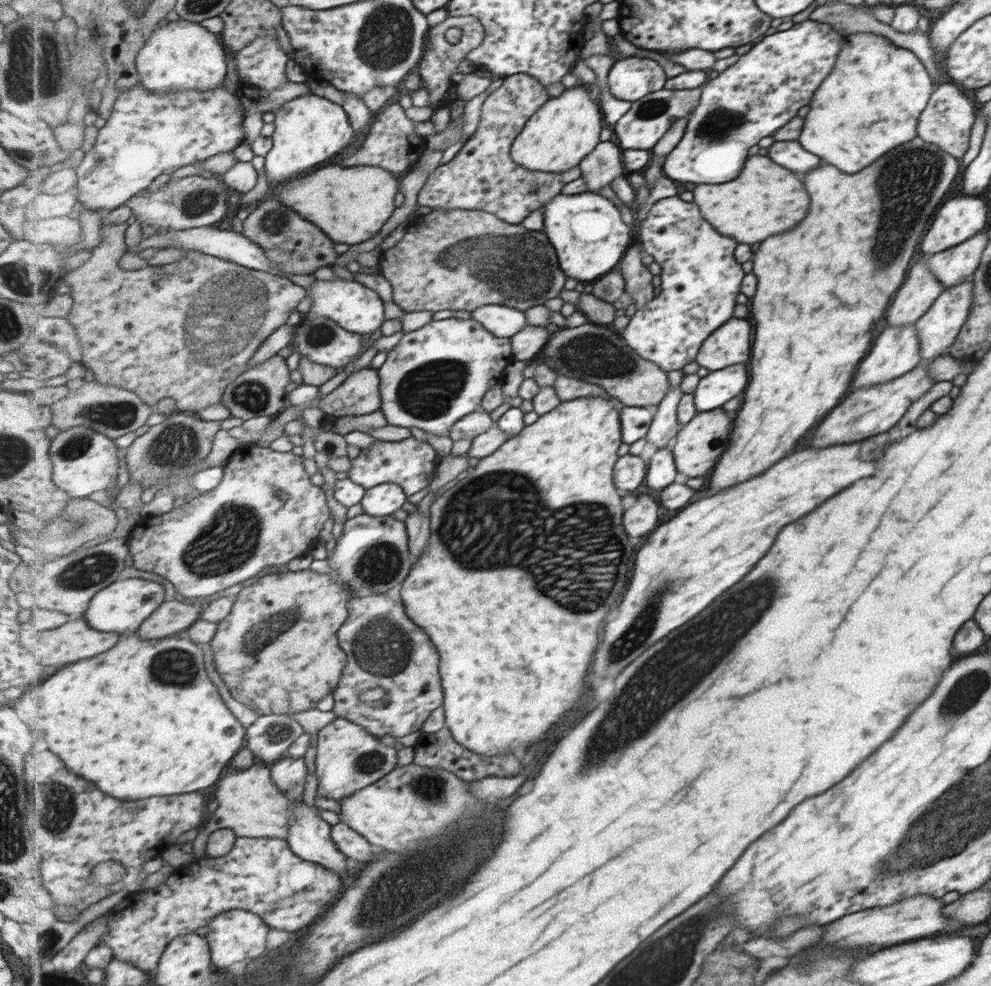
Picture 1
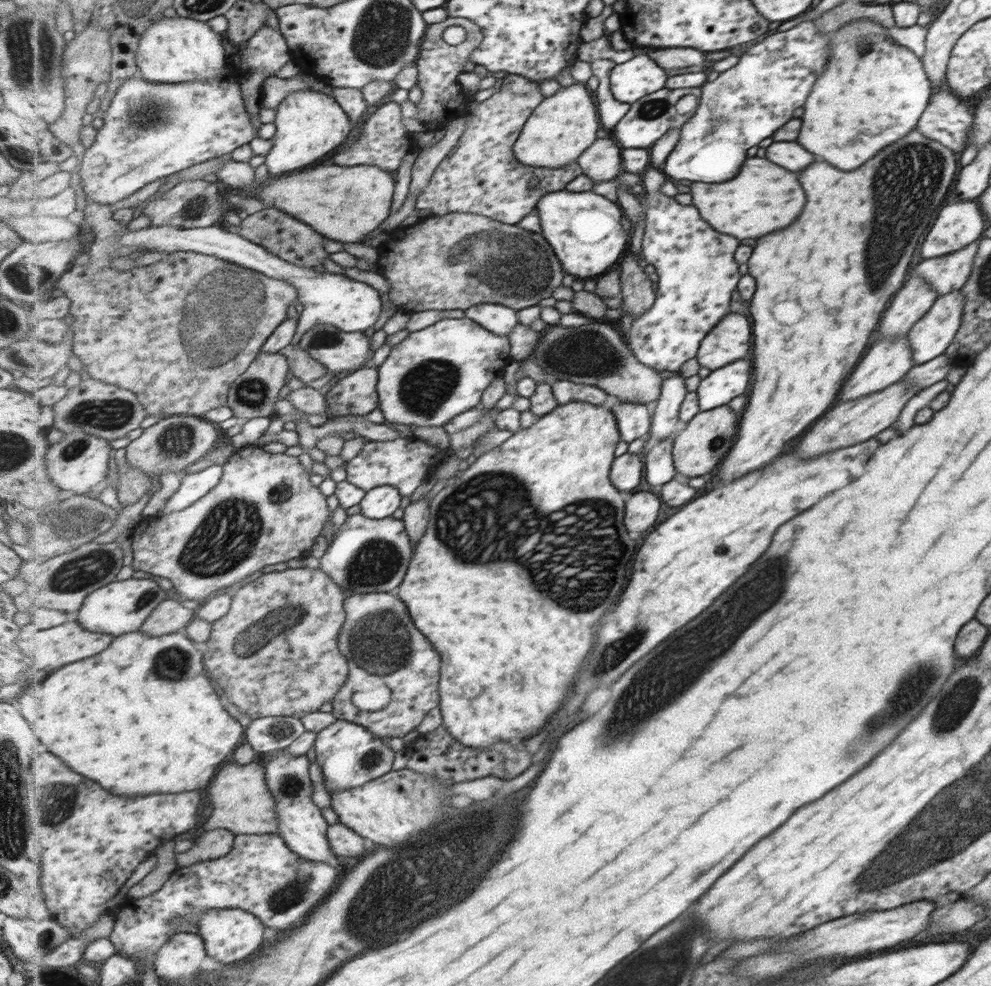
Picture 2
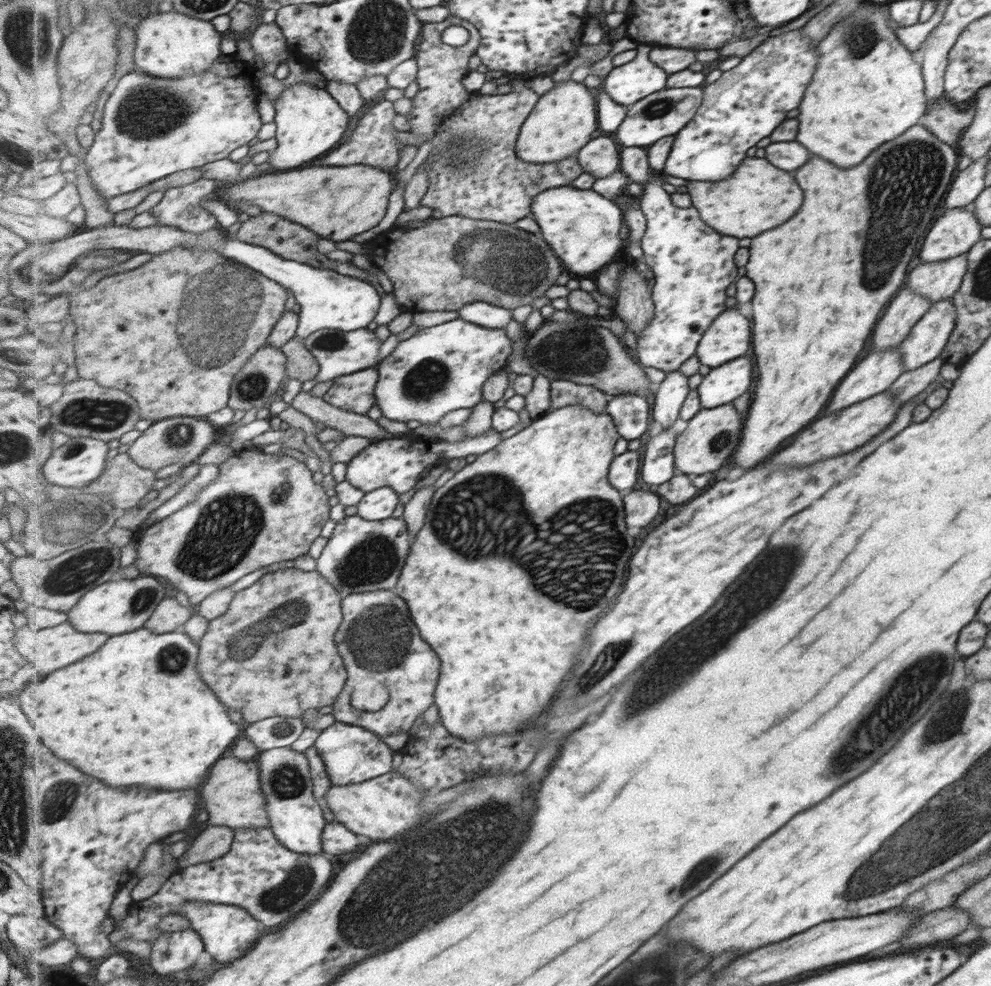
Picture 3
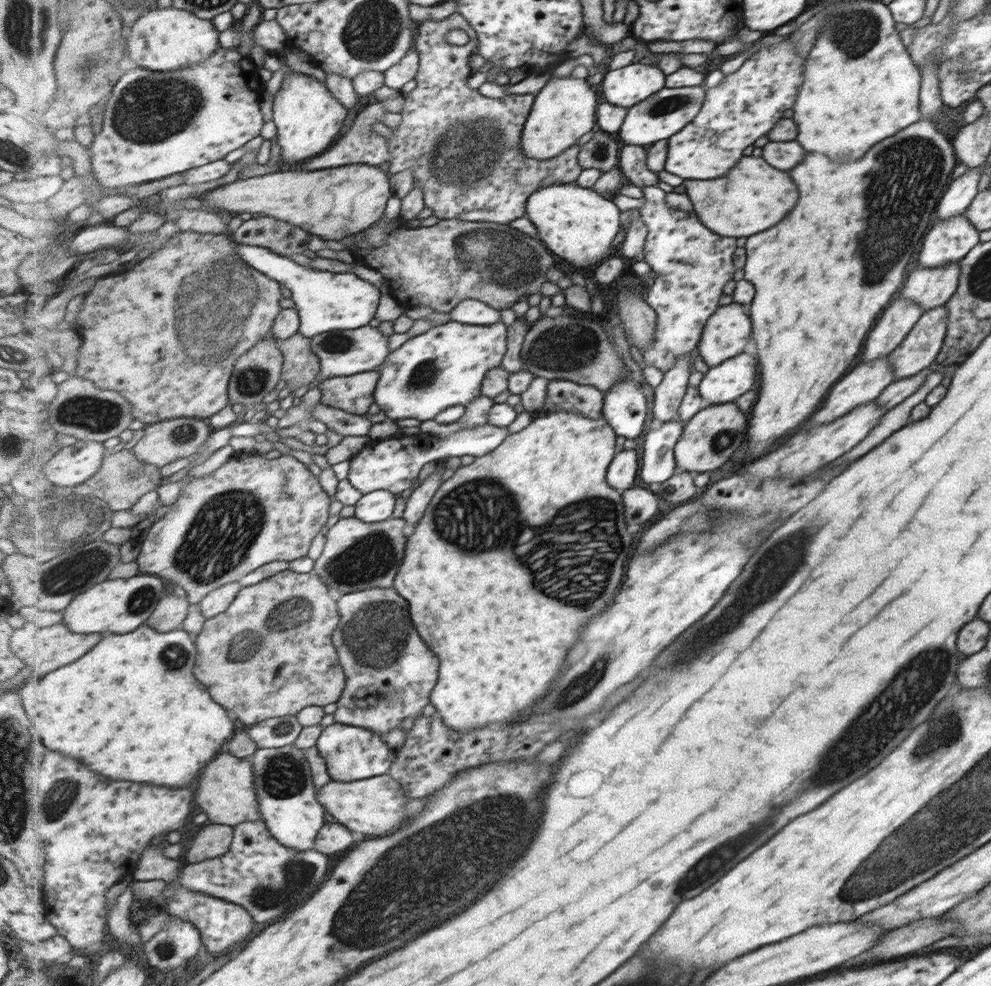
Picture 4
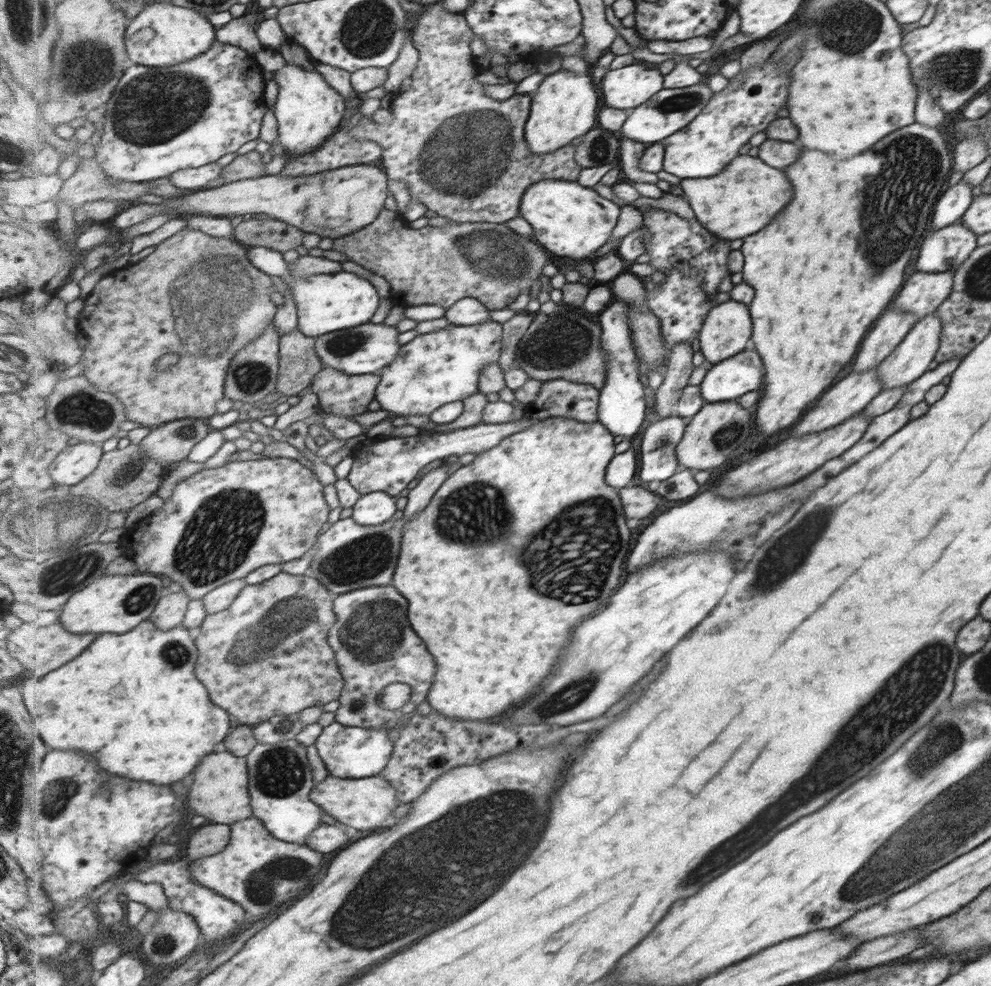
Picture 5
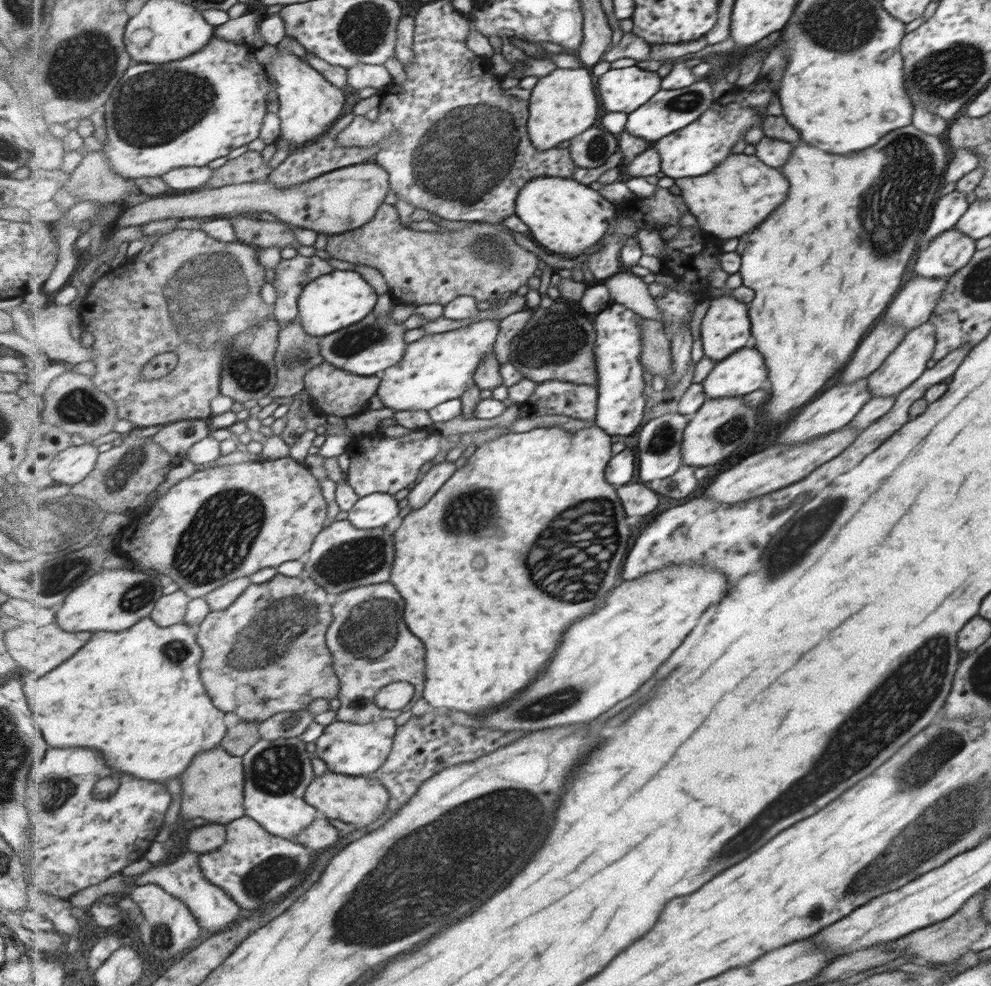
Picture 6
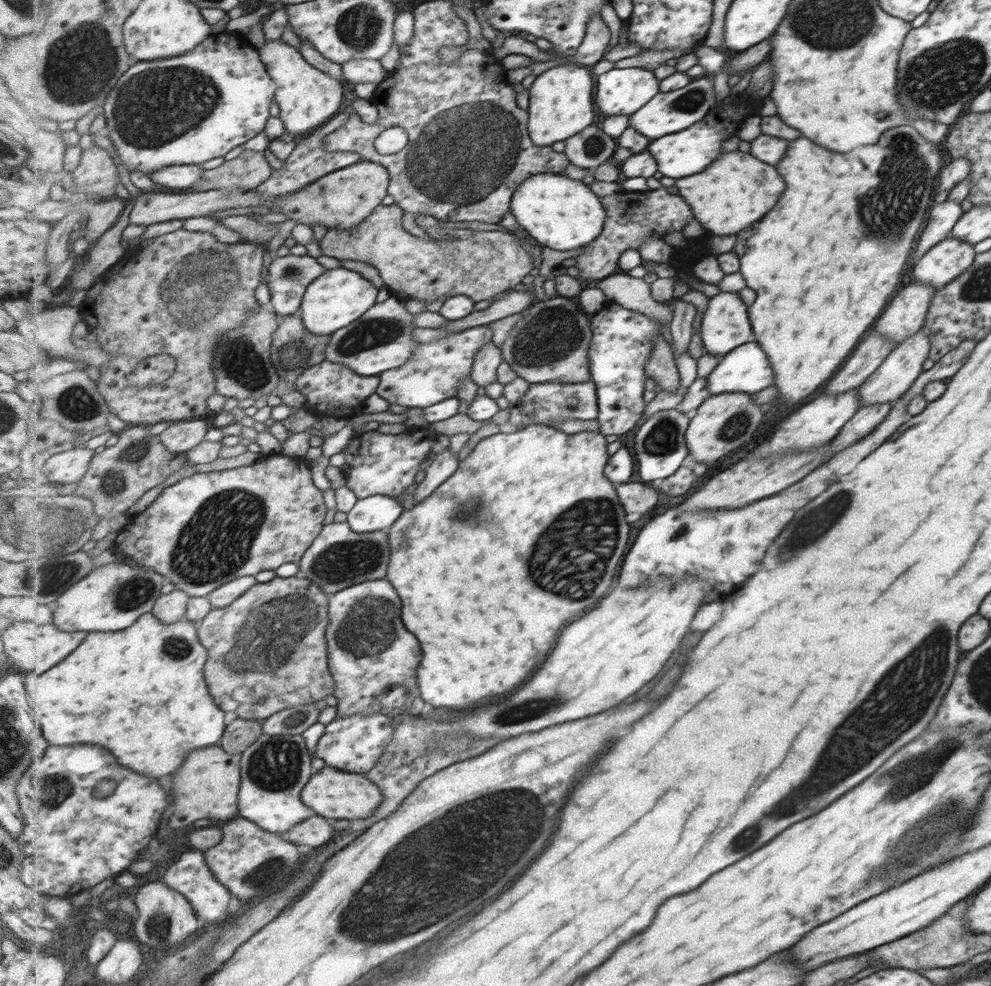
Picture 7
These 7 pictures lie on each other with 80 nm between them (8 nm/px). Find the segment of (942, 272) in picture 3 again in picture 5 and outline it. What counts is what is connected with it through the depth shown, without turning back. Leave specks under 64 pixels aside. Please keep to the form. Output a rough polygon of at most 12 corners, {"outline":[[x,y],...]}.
{"outline":[[912,272],[891,311],[921,320],[950,296],[954,272]]}

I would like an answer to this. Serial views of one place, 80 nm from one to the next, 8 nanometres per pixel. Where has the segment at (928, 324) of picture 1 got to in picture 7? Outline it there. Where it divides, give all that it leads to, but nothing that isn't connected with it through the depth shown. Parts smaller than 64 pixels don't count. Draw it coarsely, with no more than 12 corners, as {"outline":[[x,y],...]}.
{"outline":[[921,328],[856,389],[862,406],[895,402],[922,374]]}

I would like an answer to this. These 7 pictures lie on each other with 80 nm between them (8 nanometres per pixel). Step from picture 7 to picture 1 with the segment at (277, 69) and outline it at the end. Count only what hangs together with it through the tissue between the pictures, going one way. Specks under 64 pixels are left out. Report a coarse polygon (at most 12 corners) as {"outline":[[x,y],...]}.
{"outline":[[339,104],[280,105],[265,157],[273,188],[315,172],[355,138]]}

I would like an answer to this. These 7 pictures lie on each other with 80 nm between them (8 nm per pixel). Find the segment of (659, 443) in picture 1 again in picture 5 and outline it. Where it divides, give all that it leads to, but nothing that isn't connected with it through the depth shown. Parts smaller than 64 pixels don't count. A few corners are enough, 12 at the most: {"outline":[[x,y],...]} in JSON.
{"outline":[[691,343],[675,345],[664,381],[655,392],[661,418],[690,384],[694,369]]}

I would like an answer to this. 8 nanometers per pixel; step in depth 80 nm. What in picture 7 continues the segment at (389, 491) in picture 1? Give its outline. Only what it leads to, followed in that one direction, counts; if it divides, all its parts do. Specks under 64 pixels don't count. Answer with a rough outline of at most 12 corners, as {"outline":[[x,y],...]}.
{"outline":[[395,498],[358,499],[347,513],[354,532],[391,529],[403,513]]}

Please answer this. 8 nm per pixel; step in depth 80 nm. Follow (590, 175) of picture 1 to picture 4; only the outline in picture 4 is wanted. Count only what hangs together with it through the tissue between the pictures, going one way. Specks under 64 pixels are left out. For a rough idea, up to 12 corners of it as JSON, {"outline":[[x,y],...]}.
{"outline":[[595,131],[581,146],[584,169],[603,174],[619,164],[619,142]]}

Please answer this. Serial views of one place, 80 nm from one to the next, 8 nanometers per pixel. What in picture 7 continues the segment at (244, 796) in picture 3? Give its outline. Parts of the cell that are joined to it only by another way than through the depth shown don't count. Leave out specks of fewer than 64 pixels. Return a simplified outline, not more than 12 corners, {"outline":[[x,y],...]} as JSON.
{"outline":[[193,750],[171,828],[239,816],[242,754]]}

